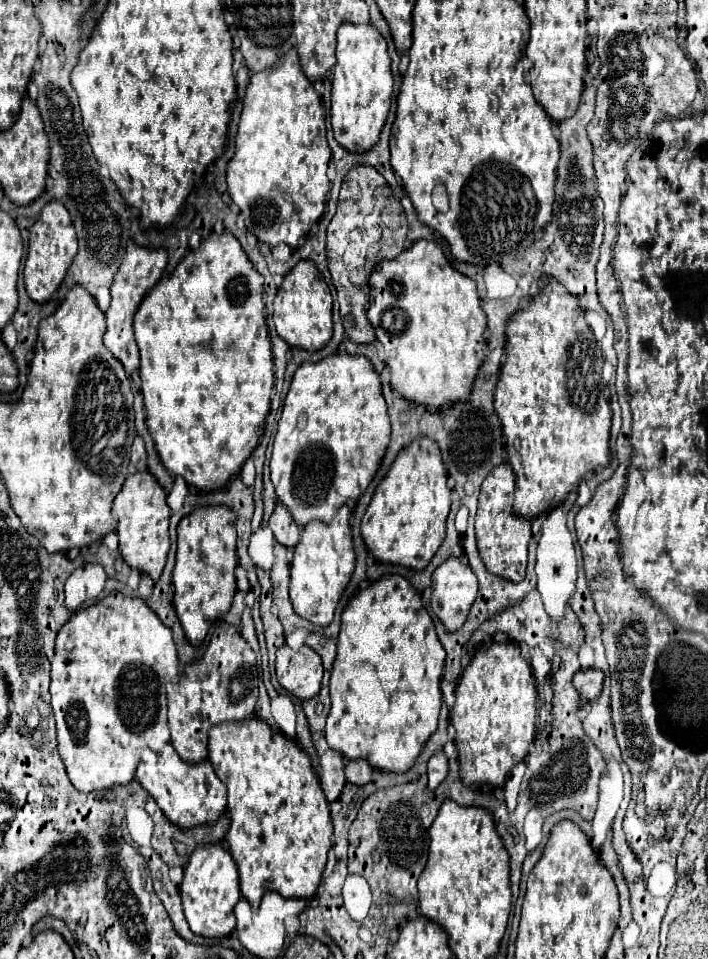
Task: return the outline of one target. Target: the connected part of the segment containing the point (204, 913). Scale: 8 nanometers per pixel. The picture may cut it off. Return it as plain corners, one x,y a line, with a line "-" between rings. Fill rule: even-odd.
221,843
197,845
197,849
189,855
189,863
185,865
185,877
179,885
179,893
185,919
193,933
203,937
223,937
235,931
233,907
241,897
239,873
233,857

